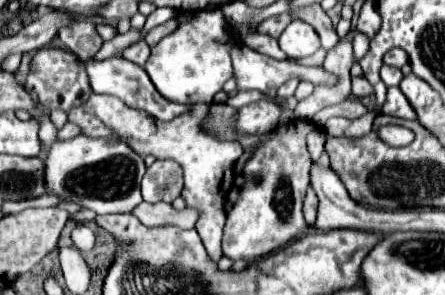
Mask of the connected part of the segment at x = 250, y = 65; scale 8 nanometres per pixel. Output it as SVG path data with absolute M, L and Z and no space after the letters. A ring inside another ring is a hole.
M246 45L232 49L232 63L234 63L234 77L238 79L238 89L258 89L262 93L268 93L274 101L282 101L277 97L277 89L288 79L300 79L300 81L310 81L314 85L328 85L328 87L338 83L338 77L328 73L324 67L304 67L288 59L276 61L272 57L256 53L254 49L248 49Z

